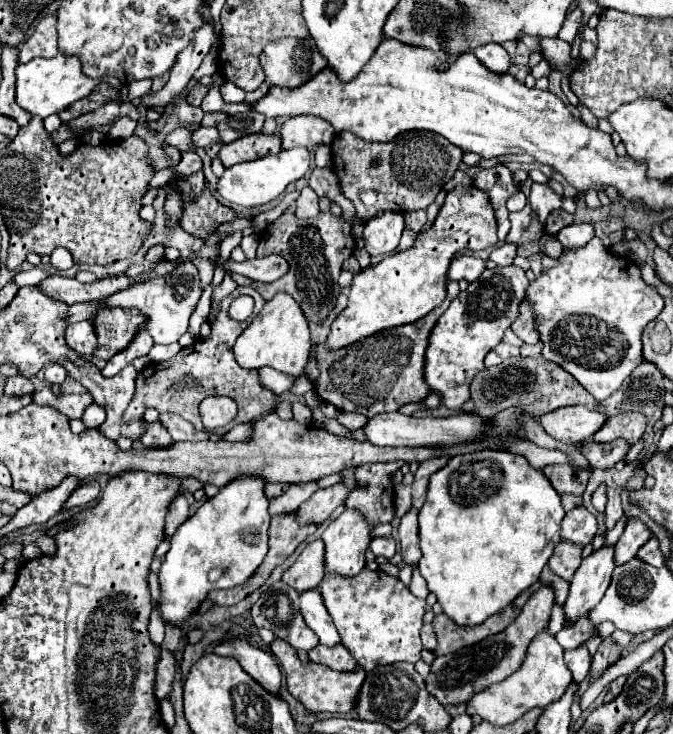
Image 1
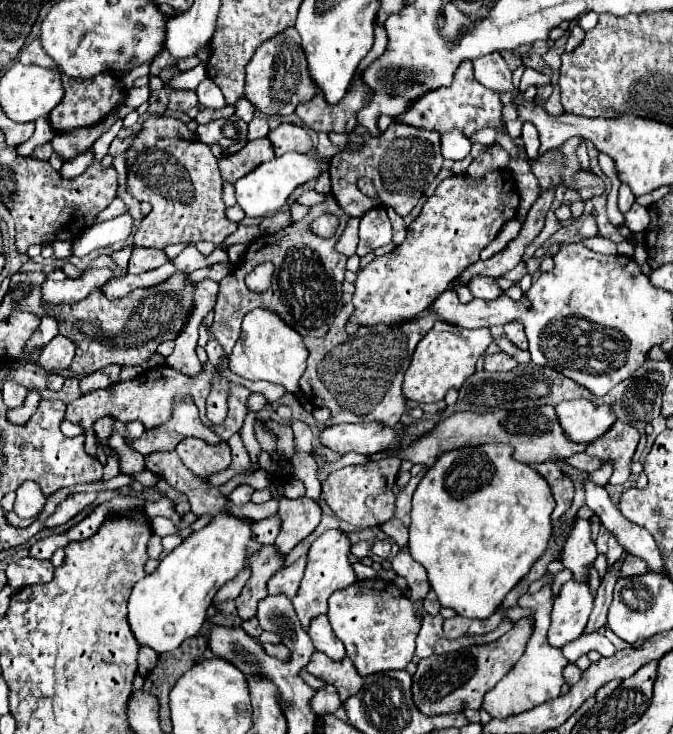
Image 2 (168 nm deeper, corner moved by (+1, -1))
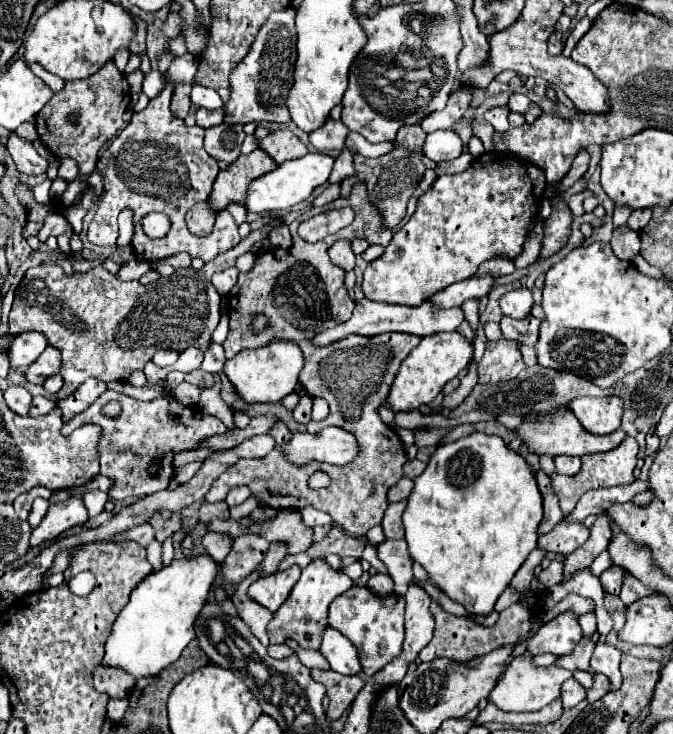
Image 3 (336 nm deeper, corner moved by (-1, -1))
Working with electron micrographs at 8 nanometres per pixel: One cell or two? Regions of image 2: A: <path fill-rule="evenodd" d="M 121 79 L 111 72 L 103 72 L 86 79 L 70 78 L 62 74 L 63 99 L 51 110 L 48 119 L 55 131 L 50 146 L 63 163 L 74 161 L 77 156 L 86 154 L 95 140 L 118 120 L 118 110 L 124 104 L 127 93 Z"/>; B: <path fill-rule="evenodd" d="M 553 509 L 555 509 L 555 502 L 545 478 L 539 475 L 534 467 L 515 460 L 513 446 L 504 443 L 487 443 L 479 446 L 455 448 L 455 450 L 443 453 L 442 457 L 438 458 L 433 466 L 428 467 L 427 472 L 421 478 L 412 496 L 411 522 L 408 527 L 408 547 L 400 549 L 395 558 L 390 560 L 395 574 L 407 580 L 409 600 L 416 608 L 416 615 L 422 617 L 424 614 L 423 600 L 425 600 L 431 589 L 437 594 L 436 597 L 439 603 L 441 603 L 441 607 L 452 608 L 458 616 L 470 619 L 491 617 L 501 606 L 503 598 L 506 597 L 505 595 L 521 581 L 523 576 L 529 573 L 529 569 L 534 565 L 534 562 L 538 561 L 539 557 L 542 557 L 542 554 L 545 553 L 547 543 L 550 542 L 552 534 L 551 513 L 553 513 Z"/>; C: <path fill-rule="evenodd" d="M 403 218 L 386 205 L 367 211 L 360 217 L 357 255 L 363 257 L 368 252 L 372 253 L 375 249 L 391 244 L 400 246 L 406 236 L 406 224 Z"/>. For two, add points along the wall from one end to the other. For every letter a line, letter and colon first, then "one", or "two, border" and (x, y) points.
A: two, border (117, 111), (113, 110), (90, 127), (55, 133)
B: two, border (408, 547), (410, 555), (426, 571), (430, 588)
C: two, border (383, 206), (391, 226), (391, 243)

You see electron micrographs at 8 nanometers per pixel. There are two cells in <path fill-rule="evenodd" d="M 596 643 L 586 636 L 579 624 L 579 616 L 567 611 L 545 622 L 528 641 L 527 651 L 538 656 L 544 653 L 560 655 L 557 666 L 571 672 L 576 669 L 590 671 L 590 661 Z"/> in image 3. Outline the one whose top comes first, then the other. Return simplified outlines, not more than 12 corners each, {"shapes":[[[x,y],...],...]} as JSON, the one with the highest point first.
{"shapes":[[[567,611],[541,625],[526,649],[571,655],[584,634]],[[586,636],[556,665],[571,672],[590,671],[596,643]]]}

